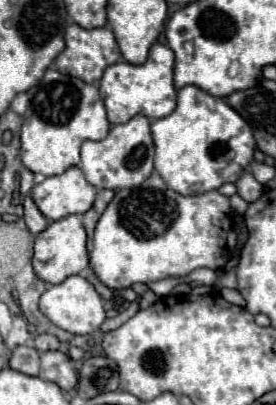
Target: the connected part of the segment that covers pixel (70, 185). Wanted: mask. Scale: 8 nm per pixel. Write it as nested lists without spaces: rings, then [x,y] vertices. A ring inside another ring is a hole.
[[[69,167],[61,175],[47,177],[31,189],[35,205],[49,221],[57,221],[67,215],[83,215],[93,207],[95,193],[97,189],[91,187],[79,167]]]

